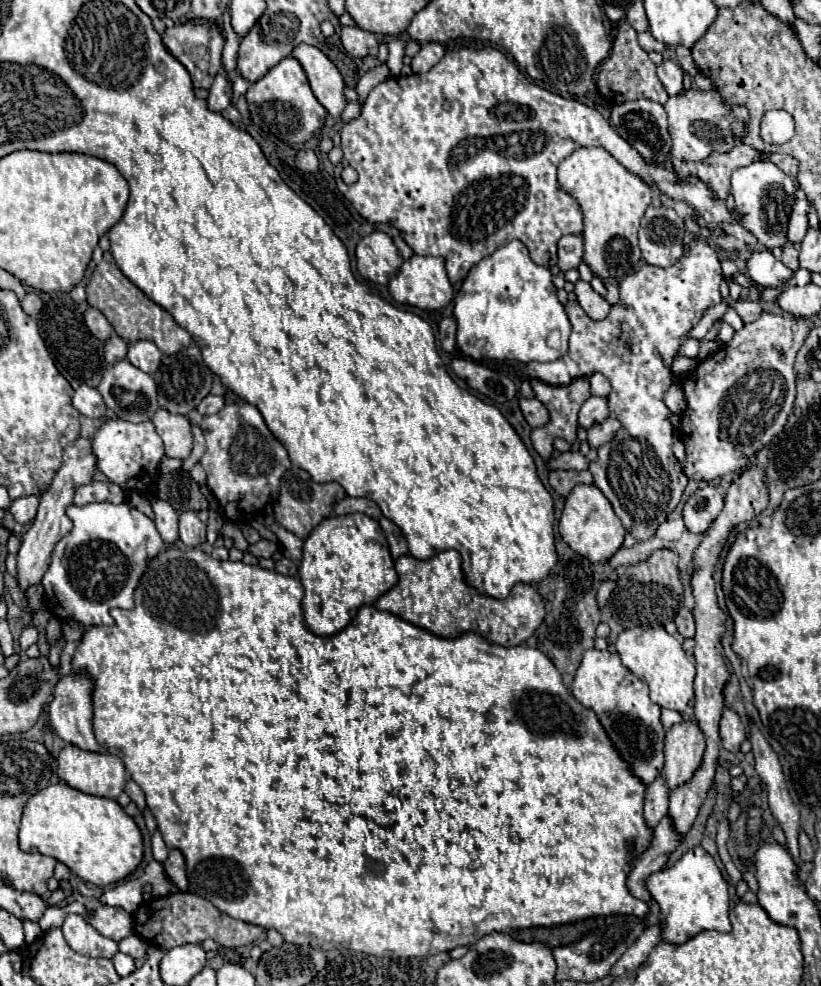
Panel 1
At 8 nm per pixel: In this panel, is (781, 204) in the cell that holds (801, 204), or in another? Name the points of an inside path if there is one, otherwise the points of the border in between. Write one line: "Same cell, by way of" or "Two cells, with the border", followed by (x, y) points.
Two cells, with the border (788, 242), (786, 236), (786, 226), (788, 225), (789, 215), (791, 214), (791, 209), (796, 199)

